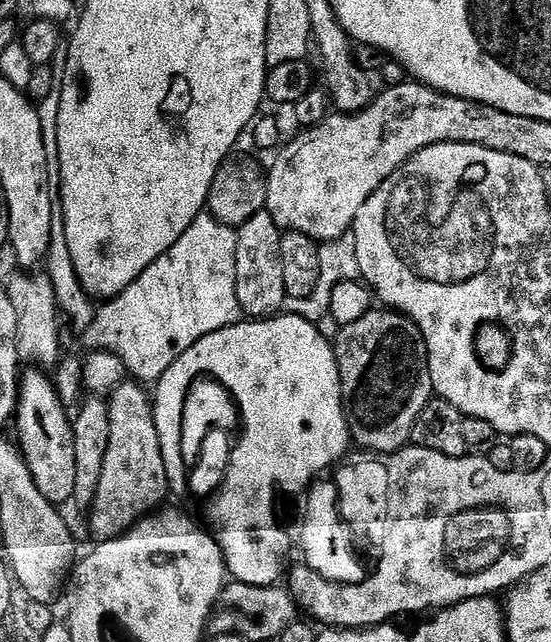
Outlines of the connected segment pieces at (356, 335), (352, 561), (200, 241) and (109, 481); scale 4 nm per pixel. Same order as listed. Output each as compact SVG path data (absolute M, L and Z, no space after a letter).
M373 310L367 312L358 322L350 322L339 329L334 336L336 361L340 371L340 388L344 392L344 411L348 413L348 429L352 432L352 444L365 448L368 454L399 452L409 447L414 422L418 414L434 398L428 347L424 345L424 335L409 316L395 310Z
M317 483L307 493L308 500L304 510L304 516L300 522L296 538L298 546L304 554L303 561L307 566L324 576L327 581L335 584L356 585L367 579L365 571L356 556L354 548L355 539L348 523L340 519L340 491L335 483Z
M201 214L190 222L190 230L130 284L121 296L101 303L90 326L83 329L85 349L113 352L122 358L124 371L140 382L155 382L206 334L214 334L231 324L241 323L242 311L236 293L235 254L237 229L224 225L211 214Z
M125 382L107 397L110 446L106 448L106 463L102 466L102 482L98 482L98 494L90 509L92 536L96 542L124 535L145 516L155 513L163 505L160 503L164 495L170 492L158 426L154 426L153 397L144 388L147 387L140 382Z

